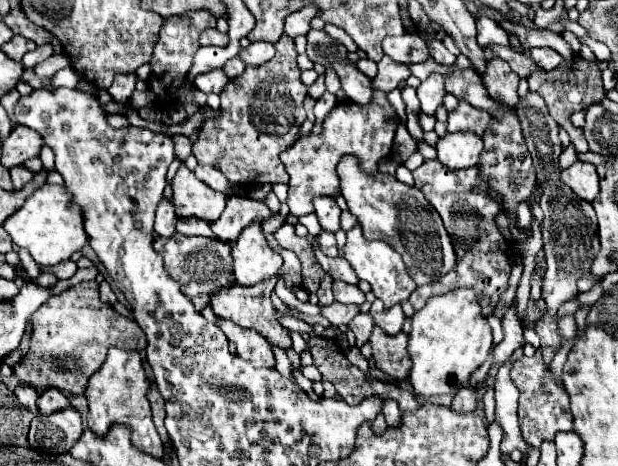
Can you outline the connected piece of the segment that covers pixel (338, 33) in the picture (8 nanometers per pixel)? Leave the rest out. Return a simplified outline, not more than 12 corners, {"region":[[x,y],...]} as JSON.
{"region":[[327,23],[323,29],[332,38],[343,43],[350,52],[357,45],[342,28]]}

